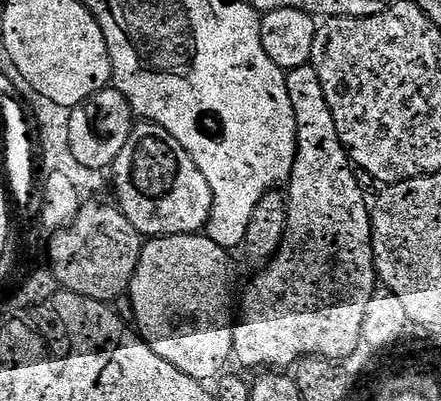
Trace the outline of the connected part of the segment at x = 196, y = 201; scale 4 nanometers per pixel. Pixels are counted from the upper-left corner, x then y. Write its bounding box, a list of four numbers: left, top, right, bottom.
[114,165,213,239]

